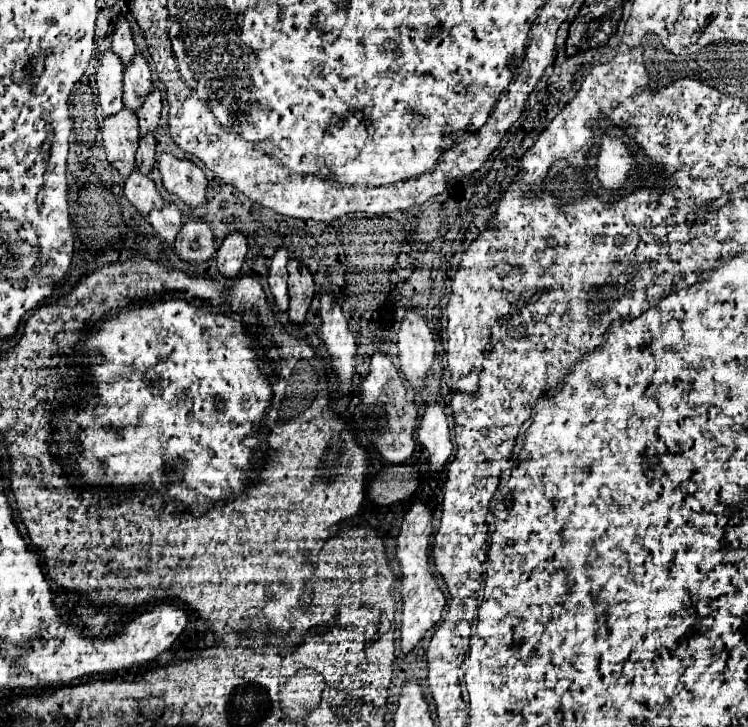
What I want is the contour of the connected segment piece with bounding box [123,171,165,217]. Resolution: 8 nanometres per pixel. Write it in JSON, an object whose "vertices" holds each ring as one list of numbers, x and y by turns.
{"vertices":[[133,171,129,175,129,179,123,187,123,193,125,193,127,201,131,205,135,205,135,209,143,217,147,217,153,209,163,209,163,205,165,205,165,201,161,199,155,183,147,175,137,173,137,171]]}

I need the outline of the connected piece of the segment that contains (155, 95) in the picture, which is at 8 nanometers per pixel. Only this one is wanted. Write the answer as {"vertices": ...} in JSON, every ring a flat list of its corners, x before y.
{"vertices":[[153,89,149,93,143,107,137,111,137,119,139,119,141,135,153,133,159,127,159,119,161,119,161,93,159,93,159,89]]}

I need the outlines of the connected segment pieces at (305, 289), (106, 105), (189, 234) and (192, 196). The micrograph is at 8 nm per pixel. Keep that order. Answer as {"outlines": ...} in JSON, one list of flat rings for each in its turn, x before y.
{"outlines":[[[291,259,287,263,289,269,289,321,295,325,305,325,307,323,307,311,311,305,311,299,315,295,315,283,309,273,309,269,297,261]],[[111,49,105,51,97,63,97,87,103,117,119,113,119,109,123,109,123,63]],[[189,219,183,223,175,241,175,251,181,261,201,265,215,257,215,249,215,239,207,223,199,219]],[[161,153,157,167,161,171,165,189,177,195,189,209,197,209,207,203,207,177,195,163]]]}

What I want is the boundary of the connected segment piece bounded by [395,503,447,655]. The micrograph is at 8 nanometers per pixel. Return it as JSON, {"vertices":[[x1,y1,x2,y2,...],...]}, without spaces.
{"vertices":[[415,503,403,519,401,533,397,537,395,559,401,571,401,601,403,601,403,615,401,615,401,651,407,655,413,647,425,637,425,633,441,619,445,607,445,595,437,585,437,575,431,571,431,511,423,503]]}

